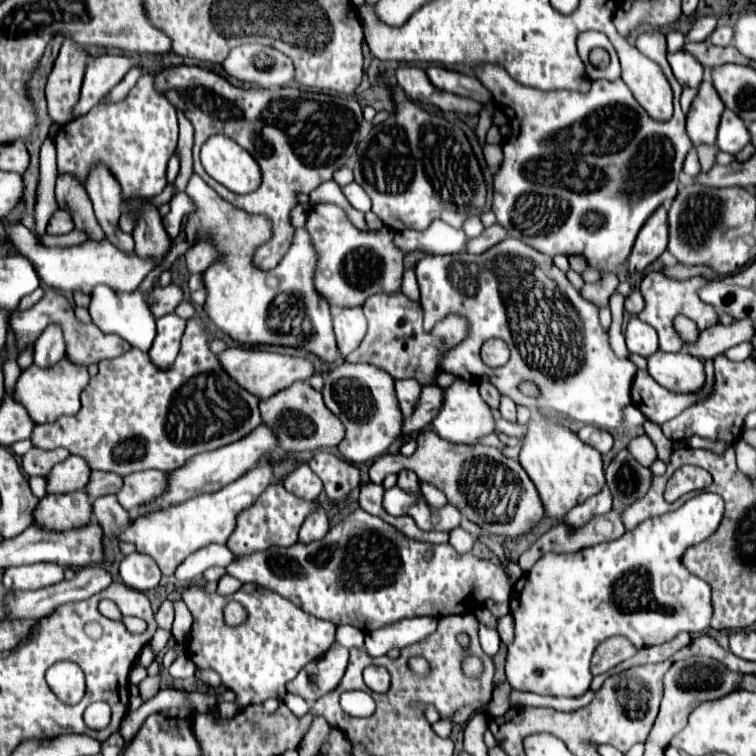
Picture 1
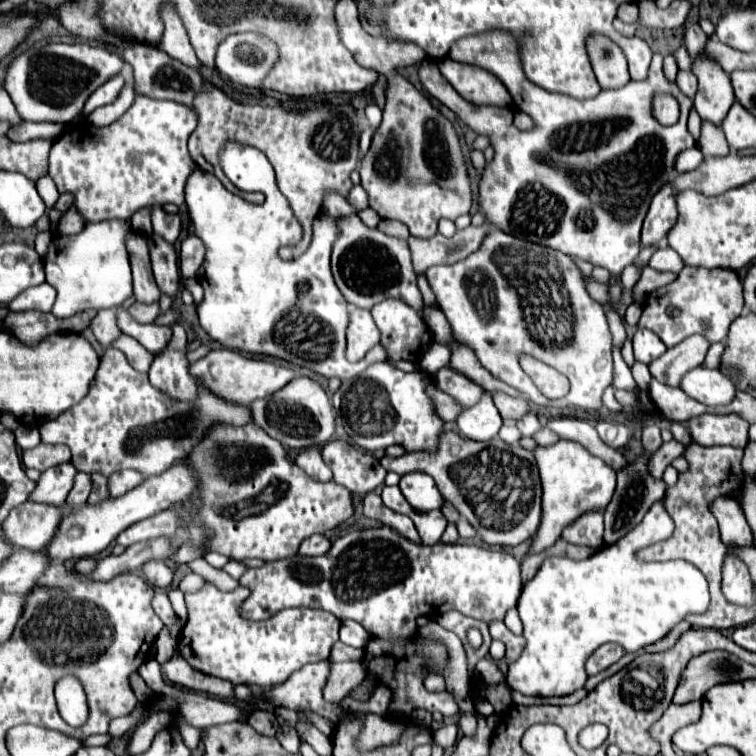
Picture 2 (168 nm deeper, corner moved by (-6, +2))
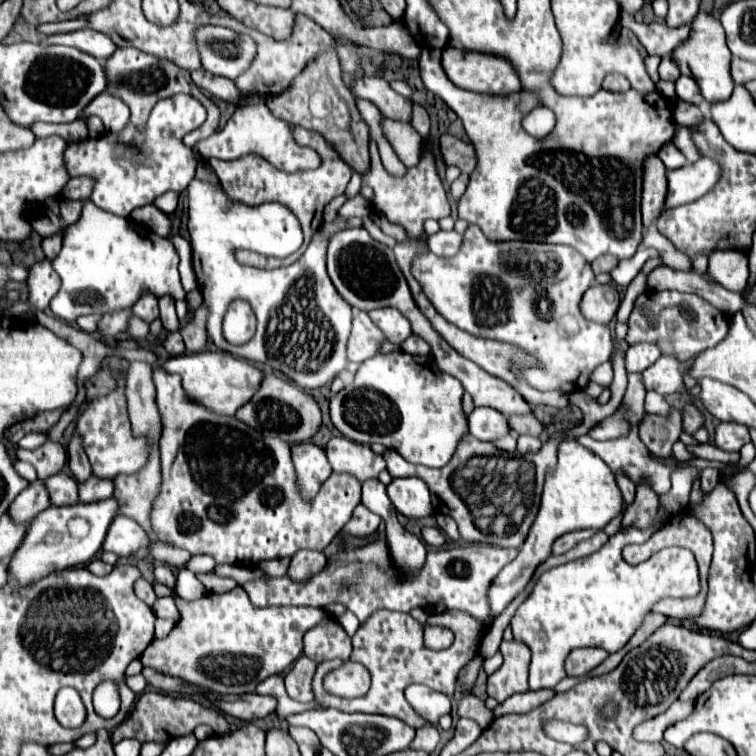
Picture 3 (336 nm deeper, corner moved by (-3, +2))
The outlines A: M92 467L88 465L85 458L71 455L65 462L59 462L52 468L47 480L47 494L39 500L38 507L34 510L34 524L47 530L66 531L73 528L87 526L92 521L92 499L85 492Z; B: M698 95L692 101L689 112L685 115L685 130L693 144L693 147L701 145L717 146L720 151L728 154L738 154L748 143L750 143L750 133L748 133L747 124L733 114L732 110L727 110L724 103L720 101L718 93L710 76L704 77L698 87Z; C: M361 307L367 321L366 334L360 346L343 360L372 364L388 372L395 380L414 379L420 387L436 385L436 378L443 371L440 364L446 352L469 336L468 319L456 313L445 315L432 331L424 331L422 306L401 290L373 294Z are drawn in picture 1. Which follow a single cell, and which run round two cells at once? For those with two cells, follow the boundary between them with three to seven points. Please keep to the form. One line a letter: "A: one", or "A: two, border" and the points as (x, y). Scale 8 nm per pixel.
A: two, border (84, 490), (76, 489), (63, 493), (47, 493)
B: two, border (724, 108), (717, 126), (715, 144)
C: one

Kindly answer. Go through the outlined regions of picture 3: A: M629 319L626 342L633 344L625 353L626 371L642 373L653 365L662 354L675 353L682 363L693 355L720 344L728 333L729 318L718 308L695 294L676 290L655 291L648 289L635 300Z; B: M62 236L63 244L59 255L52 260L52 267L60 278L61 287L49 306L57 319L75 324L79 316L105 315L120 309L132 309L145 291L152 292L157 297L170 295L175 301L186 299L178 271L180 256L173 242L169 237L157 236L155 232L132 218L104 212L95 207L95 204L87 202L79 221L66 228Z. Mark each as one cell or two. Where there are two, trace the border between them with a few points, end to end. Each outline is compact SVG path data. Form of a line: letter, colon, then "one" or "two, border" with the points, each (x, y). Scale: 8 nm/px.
A: two, border (633, 344), (649, 341), (655, 343), (662, 353)
B: one

